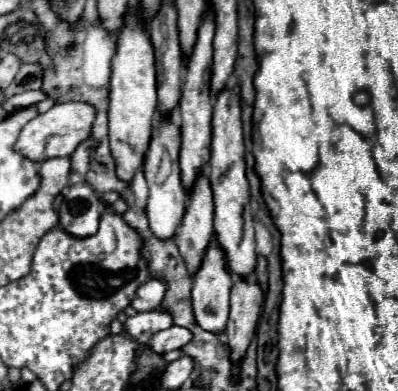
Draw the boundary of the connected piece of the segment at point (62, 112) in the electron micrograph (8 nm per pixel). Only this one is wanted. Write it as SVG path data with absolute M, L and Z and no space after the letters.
M74 101L56 103L52 109L36 115L32 121L24 125L24 129L16 139L16 153L24 155L26 159L32 159L34 163L40 163L52 157L70 157L74 149L84 139L90 137L90 127L94 123L94 117L96 117L96 111L88 103L74 103Z

